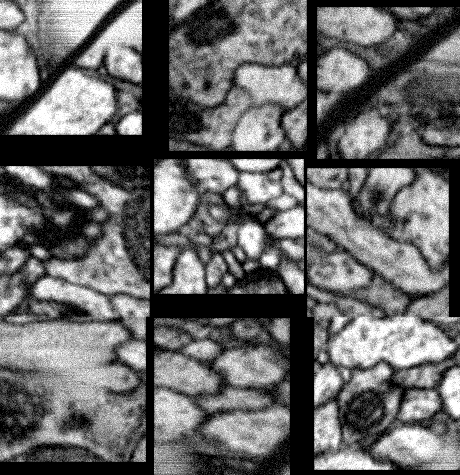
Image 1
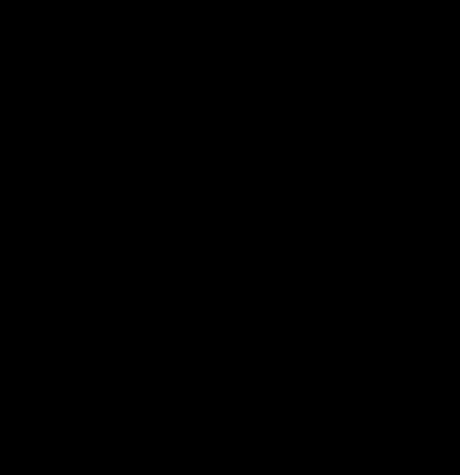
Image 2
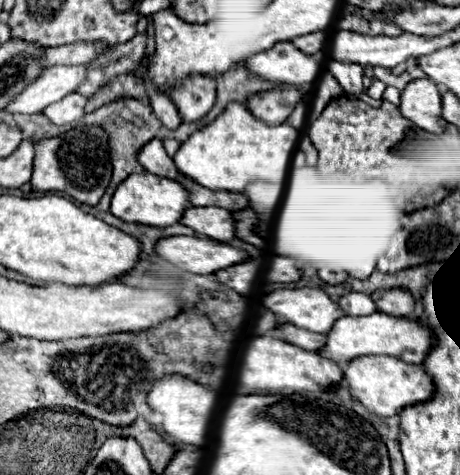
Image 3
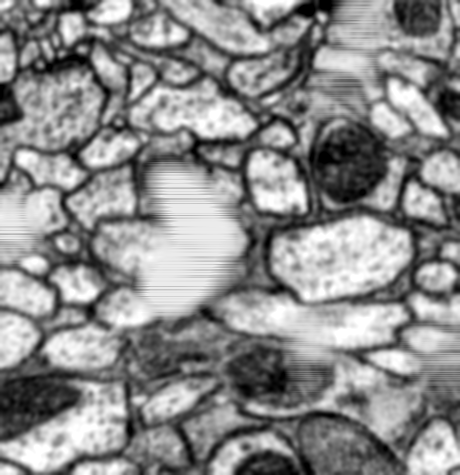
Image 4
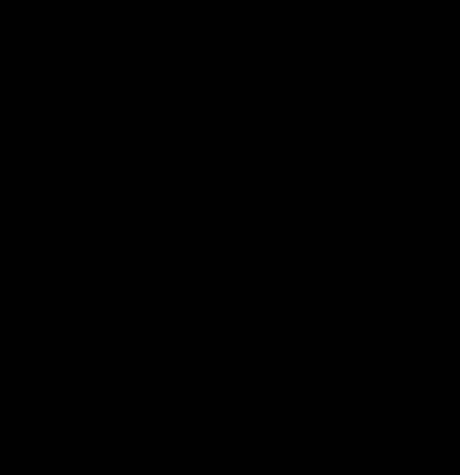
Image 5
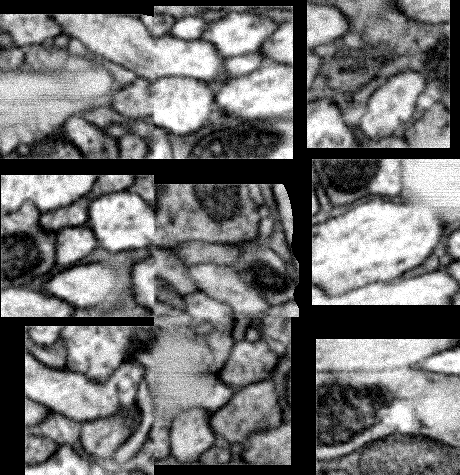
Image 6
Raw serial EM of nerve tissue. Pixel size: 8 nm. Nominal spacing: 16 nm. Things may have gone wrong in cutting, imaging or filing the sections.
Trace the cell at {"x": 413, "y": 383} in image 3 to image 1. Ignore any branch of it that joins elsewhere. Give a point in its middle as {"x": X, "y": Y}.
{"x": 159, "y": 414}

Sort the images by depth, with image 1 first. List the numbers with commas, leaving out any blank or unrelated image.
1, 4, 6, 3

